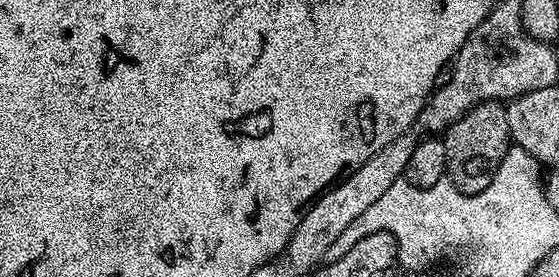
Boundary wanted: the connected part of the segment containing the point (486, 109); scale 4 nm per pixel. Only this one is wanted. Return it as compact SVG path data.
M487 99L485 103L474 105L446 128L442 138L446 149L447 178L463 192L482 191L485 186L491 184L495 169L510 146L508 112L505 104Z

